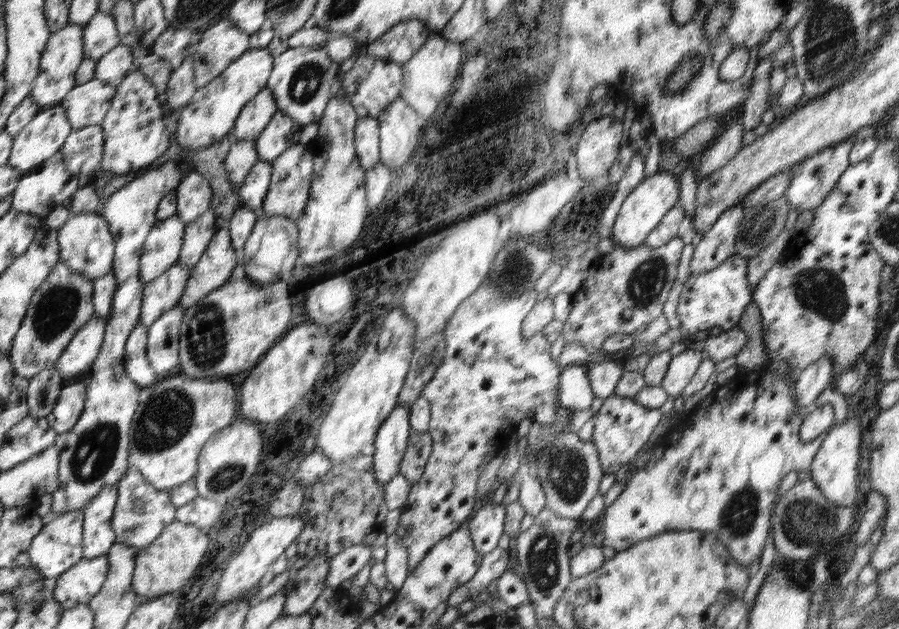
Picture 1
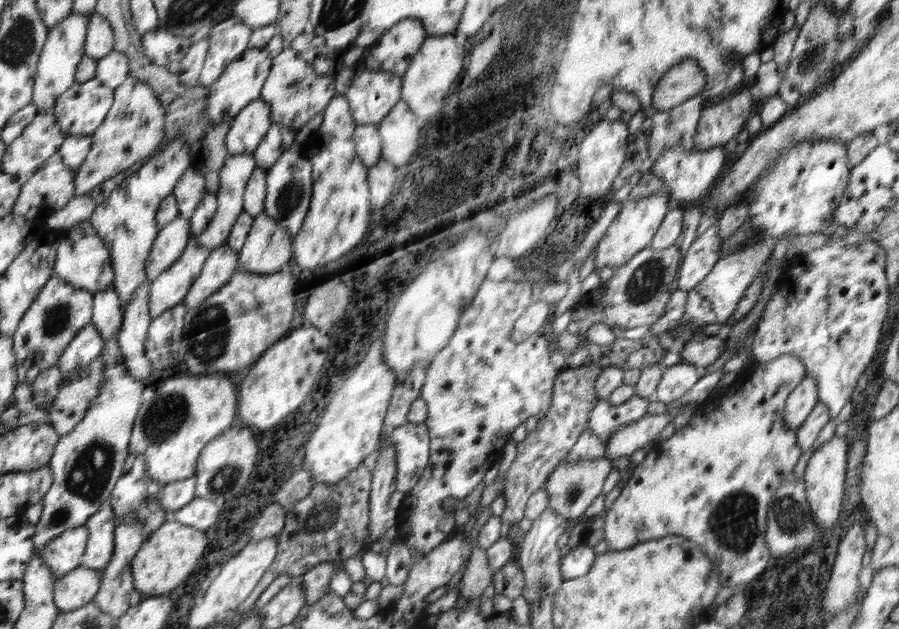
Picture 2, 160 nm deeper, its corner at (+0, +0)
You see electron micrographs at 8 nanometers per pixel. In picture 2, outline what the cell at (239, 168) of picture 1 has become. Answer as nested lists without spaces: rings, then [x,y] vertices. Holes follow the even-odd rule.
[[[252,154],[230,155],[226,159],[224,167],[219,174],[220,188],[217,192],[216,214],[214,214],[212,220],[208,223],[205,231],[199,234],[199,236],[195,236],[194,242],[188,246],[188,252],[184,252],[184,260],[180,260],[180,264],[173,264],[162,275],[151,281],[149,285],[148,308],[152,319],[160,316],[160,314],[166,312],[169,308],[182,303],[182,299],[191,290],[192,283],[197,279],[204,263],[211,256],[211,252],[215,248],[225,244],[226,240],[230,238],[232,227],[235,226],[236,219],[244,210],[243,196],[247,182],[256,168],[256,161]]]

